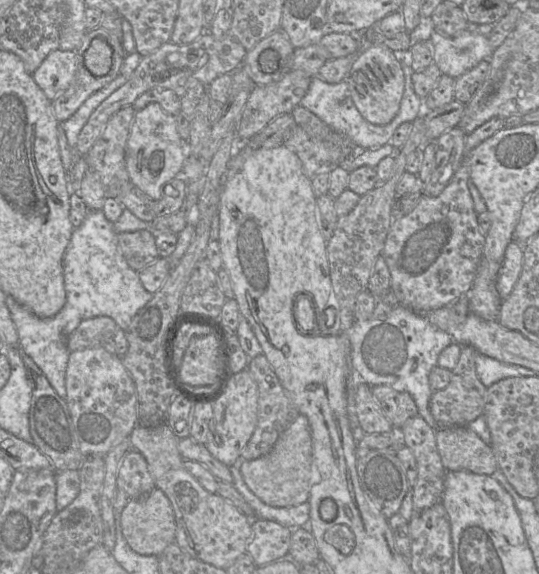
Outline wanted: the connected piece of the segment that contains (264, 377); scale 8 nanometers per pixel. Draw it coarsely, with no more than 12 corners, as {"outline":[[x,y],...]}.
{"outline":[[264,354],[248,369],[256,428],[241,461],[269,453],[301,415]]}

